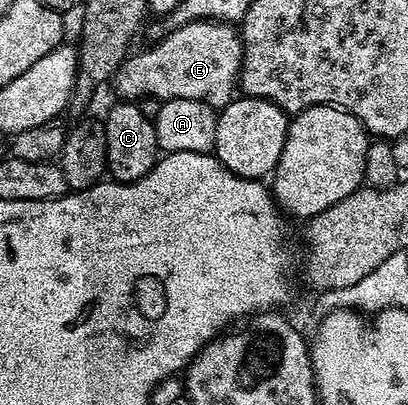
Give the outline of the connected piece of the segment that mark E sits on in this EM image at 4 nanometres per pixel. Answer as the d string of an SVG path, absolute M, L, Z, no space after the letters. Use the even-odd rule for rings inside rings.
M198 19L195 23L175 26L165 39L160 39L149 51L129 54L120 64L114 76L116 91L121 100L140 101L143 95L149 95L152 101L165 99L189 99L202 101L217 109L231 103L238 91L240 66L242 65L243 45L240 44L240 32L233 24L218 23L211 19Z

